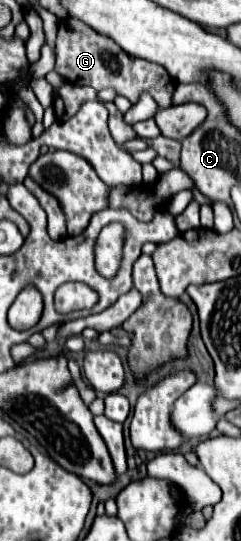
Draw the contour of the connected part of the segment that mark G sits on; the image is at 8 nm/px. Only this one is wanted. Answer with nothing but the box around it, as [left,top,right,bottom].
[55,19,175,107]

